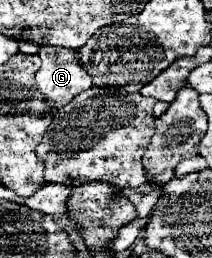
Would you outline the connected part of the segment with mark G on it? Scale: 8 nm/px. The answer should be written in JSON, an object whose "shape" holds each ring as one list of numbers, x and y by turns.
{"shape":[[40,47,38,55,42,59,42,67,36,73,36,85,54,109,64,107,78,93,94,87,92,77,80,65,76,51]]}

